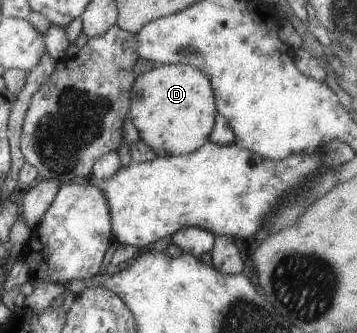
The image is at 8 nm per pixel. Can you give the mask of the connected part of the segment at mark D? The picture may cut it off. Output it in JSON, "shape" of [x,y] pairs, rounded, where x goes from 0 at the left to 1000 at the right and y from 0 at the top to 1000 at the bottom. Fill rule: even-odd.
{"shape":[[[443,192],[389,222],[361,267],[359,354],[387,393],[387,411],[437,465],[524,465],[583,426],[597,387],[605,321],[588,243],[546,201],[513,192]]]}

